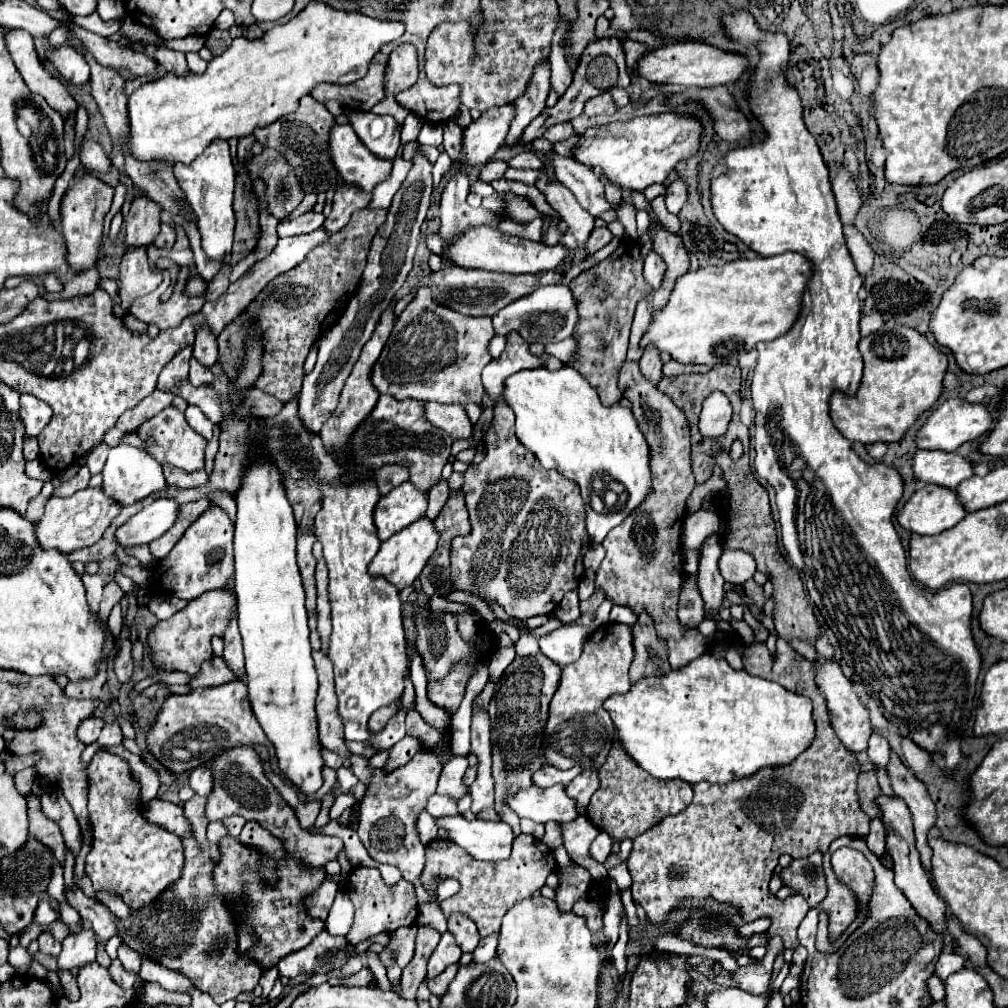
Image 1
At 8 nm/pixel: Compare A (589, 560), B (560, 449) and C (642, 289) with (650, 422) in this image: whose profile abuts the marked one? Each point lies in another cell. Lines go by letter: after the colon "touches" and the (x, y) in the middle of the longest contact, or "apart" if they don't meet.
A: touches (603, 557)
B: touches (650, 474)
C: touches (618, 379)

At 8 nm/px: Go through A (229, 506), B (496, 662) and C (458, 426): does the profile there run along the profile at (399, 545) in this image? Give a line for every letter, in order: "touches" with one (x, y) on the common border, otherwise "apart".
A: apart
B: apart
C: apart

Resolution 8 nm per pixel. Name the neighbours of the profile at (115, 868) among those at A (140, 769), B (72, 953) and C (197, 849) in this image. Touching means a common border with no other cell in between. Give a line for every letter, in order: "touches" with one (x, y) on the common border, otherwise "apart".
A: touches (130, 771)
B: apart
C: touches (168, 886)

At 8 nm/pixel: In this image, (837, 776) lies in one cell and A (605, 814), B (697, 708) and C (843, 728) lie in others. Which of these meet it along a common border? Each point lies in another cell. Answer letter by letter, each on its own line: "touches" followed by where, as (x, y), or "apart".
A: touches (669, 815)
B: touches (774, 765)
C: touches (828, 712)

